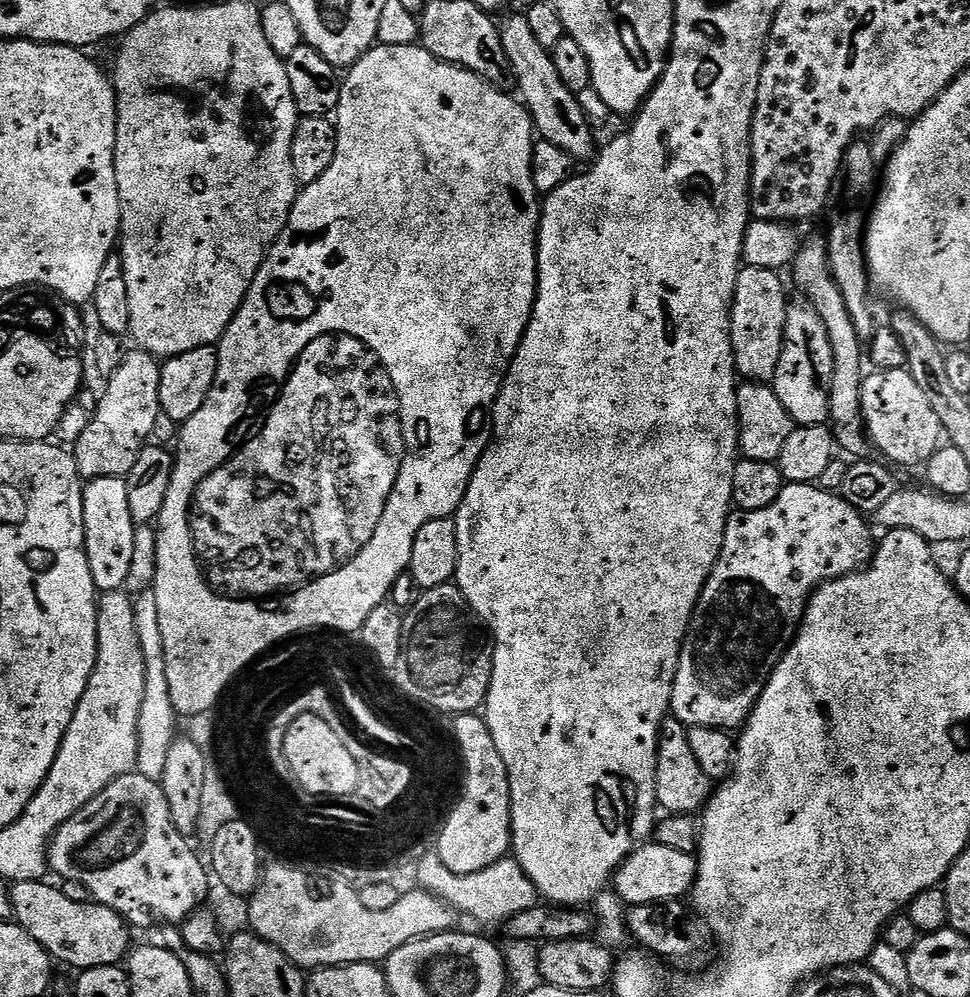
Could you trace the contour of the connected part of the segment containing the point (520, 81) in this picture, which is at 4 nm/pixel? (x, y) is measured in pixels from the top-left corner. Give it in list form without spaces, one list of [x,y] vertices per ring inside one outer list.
[[[524,14],[508,16],[504,21],[501,19],[498,27],[502,38],[502,50],[506,50],[506,58],[510,58],[515,87],[520,87],[519,99],[532,115],[532,126],[539,139],[554,142],[554,146],[570,154],[573,161],[587,161],[598,148],[598,144],[592,141],[594,127],[583,112],[577,93],[566,90],[562,83],[550,49],[537,41]]]

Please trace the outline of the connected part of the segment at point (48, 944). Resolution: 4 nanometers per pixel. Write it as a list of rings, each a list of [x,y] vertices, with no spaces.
[[[44,880],[15,882],[12,890],[12,915],[19,924],[48,951],[53,961],[69,964],[75,970],[120,964],[129,955],[133,943],[124,917],[106,906],[74,902],[59,887]]]

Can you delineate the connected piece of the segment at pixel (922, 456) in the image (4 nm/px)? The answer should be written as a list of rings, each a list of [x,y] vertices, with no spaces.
[[[907,367],[885,372],[876,370],[865,375],[860,409],[864,415],[866,436],[871,447],[875,451],[877,448],[885,456],[881,457],[893,465],[927,465],[928,459],[942,446],[938,414],[934,414],[934,406],[930,406],[930,401],[918,382],[910,378]]]

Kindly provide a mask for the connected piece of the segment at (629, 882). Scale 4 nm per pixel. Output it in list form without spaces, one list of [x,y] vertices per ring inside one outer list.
[[[645,842],[620,863],[614,877],[614,890],[625,905],[664,904],[667,900],[687,897],[696,880],[696,861],[693,853],[673,850],[655,842]]]

